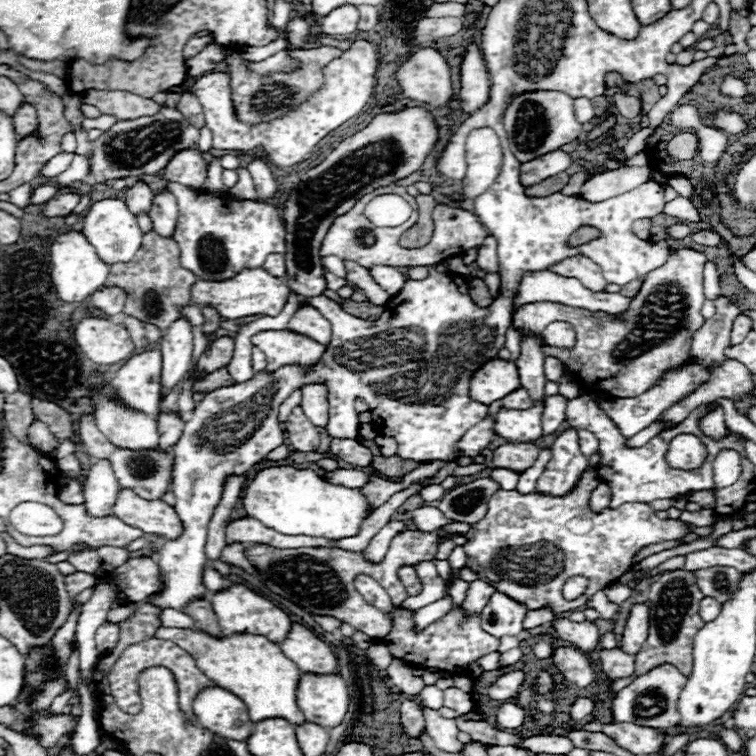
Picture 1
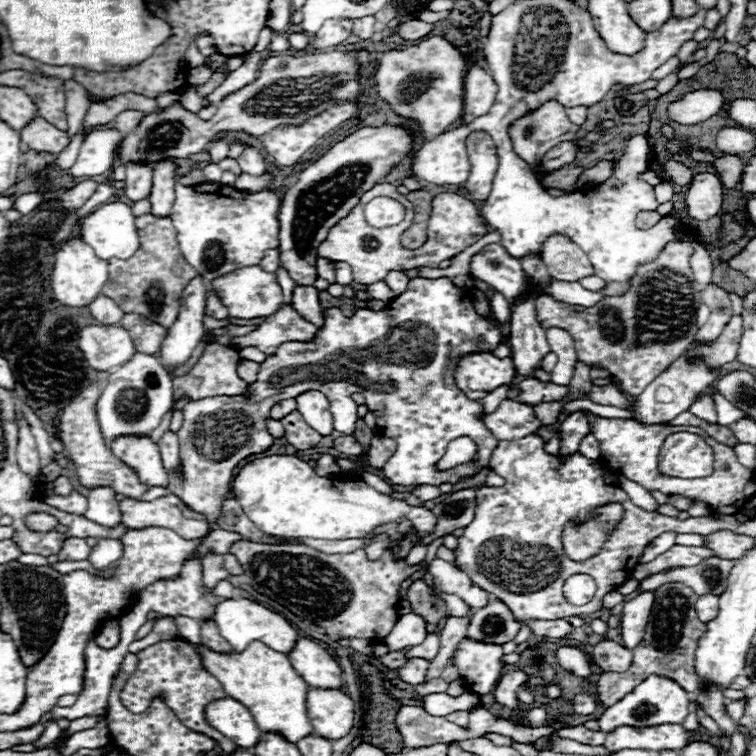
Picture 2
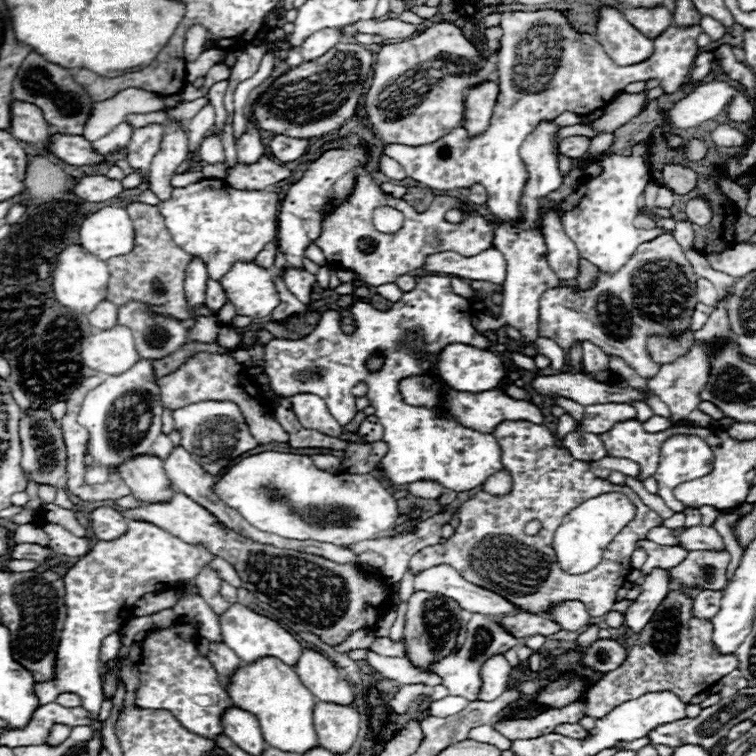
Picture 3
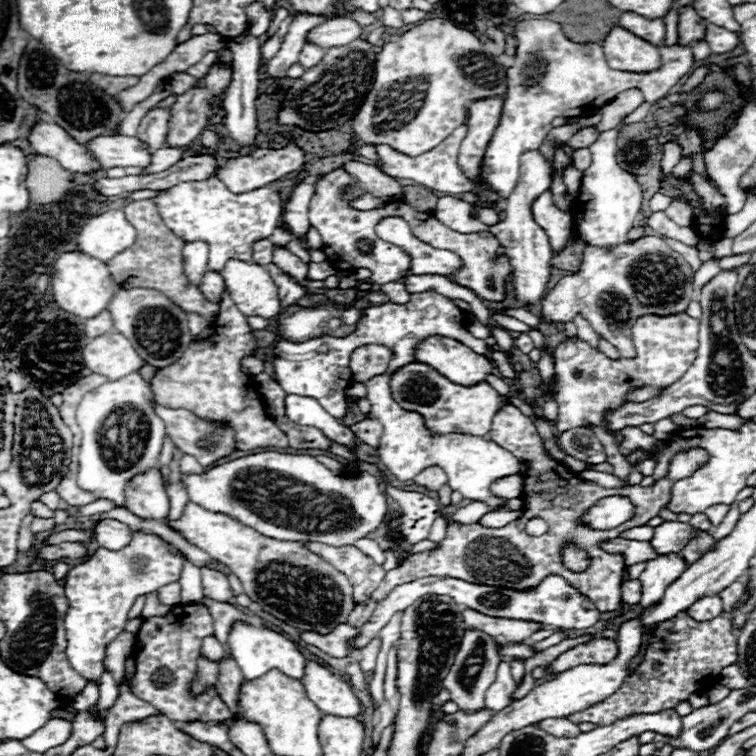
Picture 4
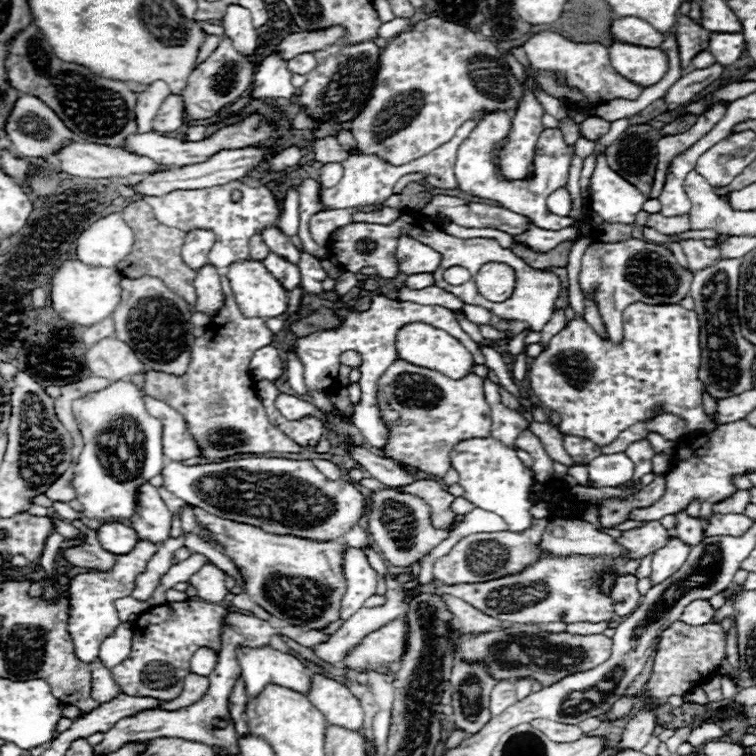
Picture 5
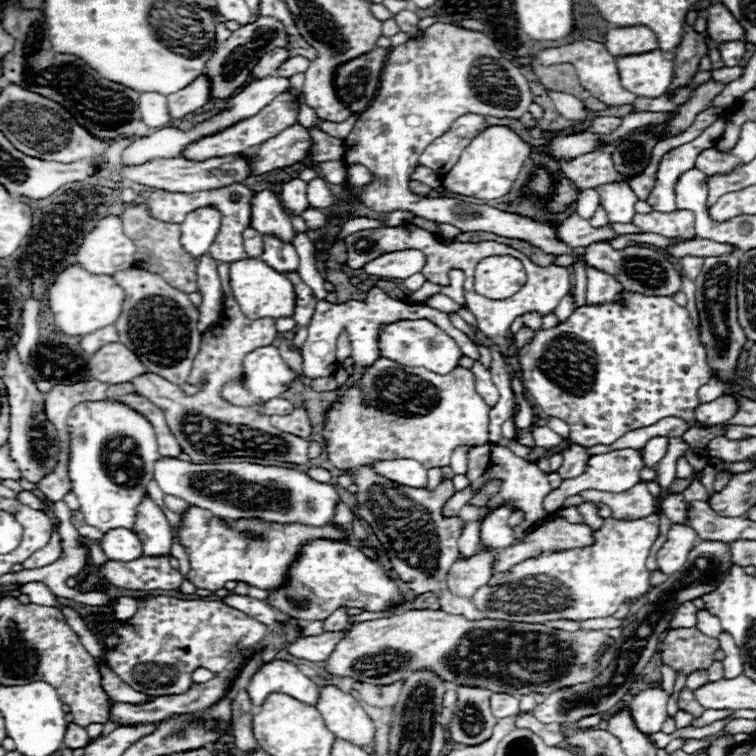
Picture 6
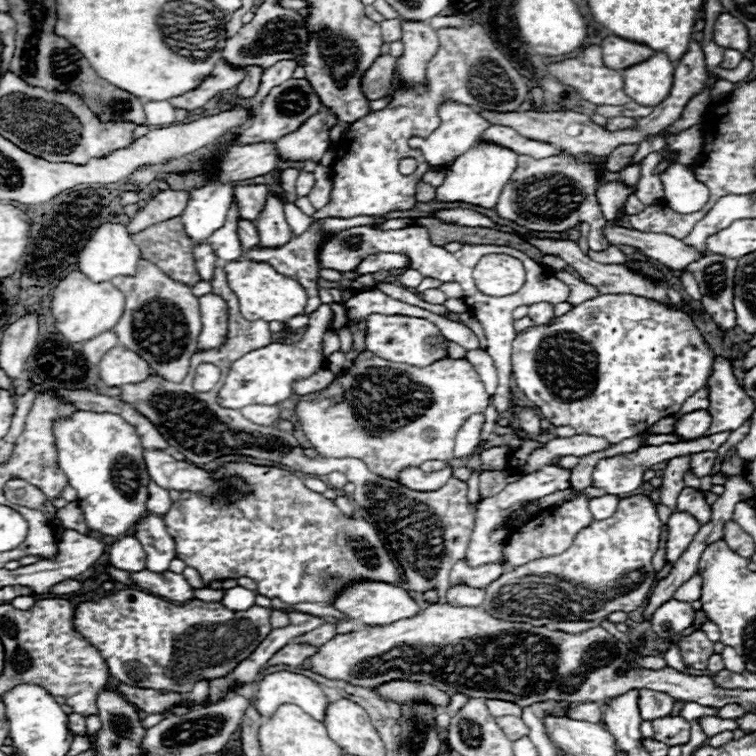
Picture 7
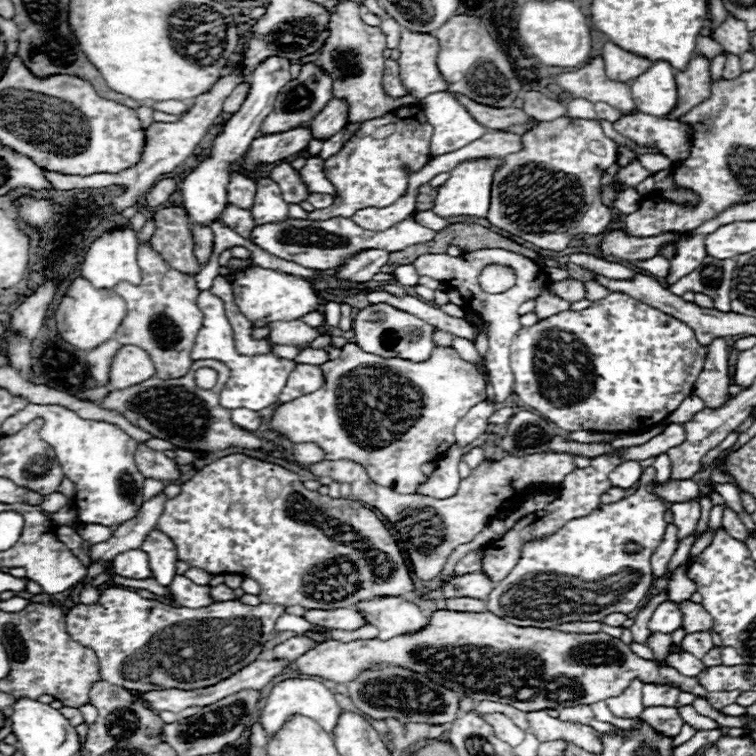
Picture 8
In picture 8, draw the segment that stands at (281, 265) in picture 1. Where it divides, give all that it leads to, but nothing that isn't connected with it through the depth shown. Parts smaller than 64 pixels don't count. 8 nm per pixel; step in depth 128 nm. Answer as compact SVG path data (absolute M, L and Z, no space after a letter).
M226 206L226 214L222 214L222 220L228 228L232 228L234 232L238 232L240 236L244 236L246 240L250 240L252 230L254 230L254 218L248 210L236 208L236 206Z

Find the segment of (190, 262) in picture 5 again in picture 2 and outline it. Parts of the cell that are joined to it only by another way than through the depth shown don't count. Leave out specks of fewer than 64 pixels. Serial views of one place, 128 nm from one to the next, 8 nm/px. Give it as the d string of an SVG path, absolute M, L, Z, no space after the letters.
M202 276L194 278L190 286L182 292L182 310L178 314L178 322L168 328L168 336L162 342L160 358L164 368L172 370L184 364L198 342L204 338L206 328L202 326L204 316L204 302L206 302L206 282Z

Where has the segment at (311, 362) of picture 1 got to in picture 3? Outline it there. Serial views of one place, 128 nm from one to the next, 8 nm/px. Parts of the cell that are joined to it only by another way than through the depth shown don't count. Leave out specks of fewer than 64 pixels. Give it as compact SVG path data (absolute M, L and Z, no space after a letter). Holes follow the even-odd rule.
M274 278L274 280L276 280L274 284L276 284L278 296L280 296L280 304L278 304L278 308L274 310L274 314L272 314L272 322L286 322L286 320L292 318L292 316L304 314L308 308L290 294L290 290L286 288L286 284L284 284L280 278ZM222 326L220 328L220 334L218 334L218 344L222 348L236 348L240 344L240 336L234 332L234 328Z

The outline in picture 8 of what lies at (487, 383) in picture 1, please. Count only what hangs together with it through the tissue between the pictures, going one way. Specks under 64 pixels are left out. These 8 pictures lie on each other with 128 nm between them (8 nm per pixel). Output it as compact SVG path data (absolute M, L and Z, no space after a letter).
M374 304L362 308L354 318L354 336L356 344L372 354L382 358L406 358L412 362L424 362L430 358L436 342L432 338L434 326L422 322L420 318L406 314L402 310L394 310L388 304Z

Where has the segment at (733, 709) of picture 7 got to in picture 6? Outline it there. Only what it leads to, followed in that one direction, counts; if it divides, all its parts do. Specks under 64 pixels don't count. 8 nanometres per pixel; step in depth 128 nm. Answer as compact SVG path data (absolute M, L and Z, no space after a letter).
M706 710L700 718L694 718L694 720L690 722L690 726L702 728L702 726L708 726L708 724L712 724L712 722L716 722L716 720L722 720L722 718L730 716L730 714L732 714L730 710Z

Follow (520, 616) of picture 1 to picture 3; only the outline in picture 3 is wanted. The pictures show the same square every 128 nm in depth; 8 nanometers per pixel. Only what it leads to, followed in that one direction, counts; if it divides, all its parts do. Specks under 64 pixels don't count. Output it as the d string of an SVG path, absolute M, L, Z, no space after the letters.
M472 614L472 618L468 620L468 634L466 634L466 642L460 648L460 652L456 656L448 656L446 660L438 660L432 664L432 672L436 672L438 676L442 676L442 684L448 688L448 692L452 696L464 696L470 702L478 700L478 690L480 690L480 676L478 670L482 666L482 662L490 656L490 654L502 654L508 648L514 648L518 644L518 638L512 636L502 624L496 622L496 618L492 616L482 616L482 614Z

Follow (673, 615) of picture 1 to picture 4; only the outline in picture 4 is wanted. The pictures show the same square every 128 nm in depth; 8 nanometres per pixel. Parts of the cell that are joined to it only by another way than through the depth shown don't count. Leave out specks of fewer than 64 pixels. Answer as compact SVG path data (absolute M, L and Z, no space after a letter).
M682 610L678 616L660 622L648 632L644 660L630 670L622 686L612 696L566 718L574 724L610 724L626 714L634 714L634 710L658 712L664 708L674 708L678 702L688 700L690 694L696 694L706 686L714 686L722 668L736 664L736 660L736 636L730 632L728 616L718 616L710 622L694 622L688 612Z

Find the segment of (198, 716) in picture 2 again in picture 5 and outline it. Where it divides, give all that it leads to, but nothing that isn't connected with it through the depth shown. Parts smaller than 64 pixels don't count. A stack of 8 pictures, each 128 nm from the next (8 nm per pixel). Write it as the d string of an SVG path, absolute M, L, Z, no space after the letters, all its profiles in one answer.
M204 600L170 602L142 612L136 620L132 652L112 670L114 682L128 696L174 700L182 694L182 682L190 674L190 658L200 646L220 650L220 620L228 610Z

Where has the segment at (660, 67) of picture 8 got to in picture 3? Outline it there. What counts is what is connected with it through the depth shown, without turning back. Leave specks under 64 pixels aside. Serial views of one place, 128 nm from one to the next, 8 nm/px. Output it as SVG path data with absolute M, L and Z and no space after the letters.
M602 6L598 10L596 40L604 46L606 54L620 66L642 62L654 52L654 44L638 32L618 8Z

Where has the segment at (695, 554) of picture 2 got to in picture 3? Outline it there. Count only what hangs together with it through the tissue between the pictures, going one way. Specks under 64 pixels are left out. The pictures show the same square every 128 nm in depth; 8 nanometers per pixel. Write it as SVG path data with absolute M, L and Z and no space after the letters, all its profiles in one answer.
M650 540L640 542L638 548L644 548L648 554L644 566L640 568L642 576L648 576L654 568L662 568L662 570L674 568L688 556L688 550L684 550L682 546L658 546Z

